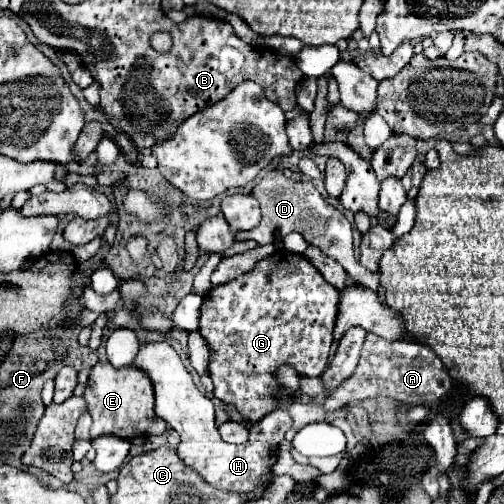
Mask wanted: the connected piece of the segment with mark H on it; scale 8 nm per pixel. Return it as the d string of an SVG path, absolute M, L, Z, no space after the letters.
M168 342L142 344L132 366L144 370L150 378L156 398L156 416L180 434L182 442L178 446L178 456L186 466L194 468L210 486L220 490L252 492L260 486L260 476L270 468L270 464L276 462L278 446L284 440L284 434L292 428L292 418L284 406L256 422L250 430L248 442L238 446L226 444L214 424L212 402L196 388L190 372L184 368L180 356Z

